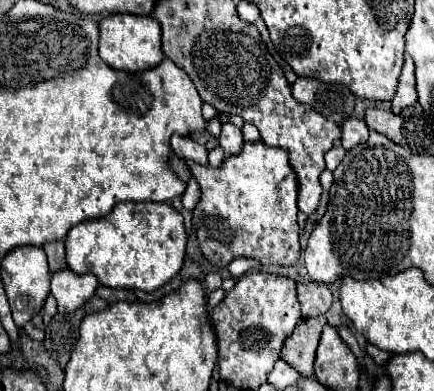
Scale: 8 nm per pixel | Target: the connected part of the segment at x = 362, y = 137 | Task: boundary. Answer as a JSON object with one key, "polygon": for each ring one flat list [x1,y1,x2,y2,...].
{"polygon":[[349,117,341,127,341,145,345,149,353,149,355,145,365,143,367,137,369,137,367,125,357,117]]}

